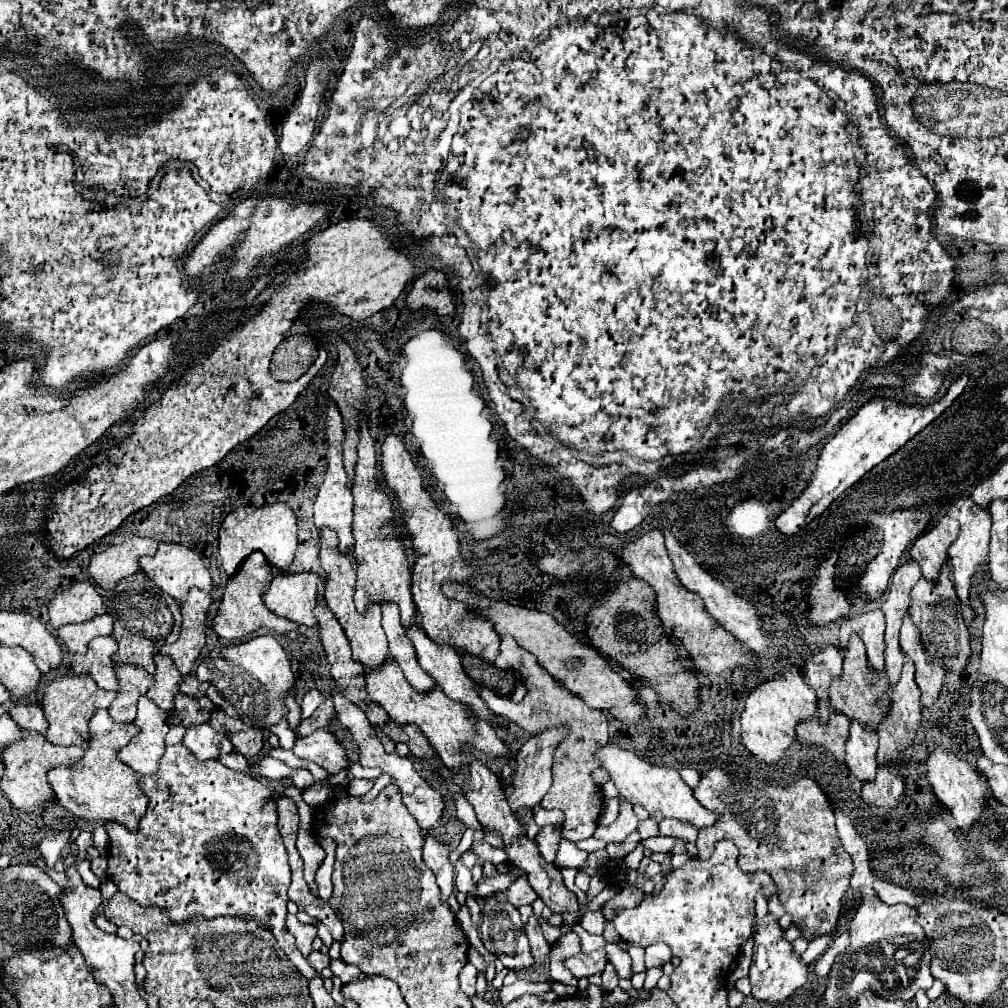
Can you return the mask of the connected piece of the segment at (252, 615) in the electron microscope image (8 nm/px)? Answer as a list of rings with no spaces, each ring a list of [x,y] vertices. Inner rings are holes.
[[[254,551],[252,555],[248,555],[242,561],[242,565],[238,567],[238,571],[234,573],[234,577],[230,577],[228,583],[226,583],[226,587],[224,587],[224,595],[222,595],[218,613],[216,613],[214,621],[212,621],[212,629],[220,637],[224,637],[224,639],[242,639],[246,635],[252,635],[256,629],[266,627],[270,631],[288,633],[294,639],[298,635],[298,625],[292,623],[292,621],[288,621],[288,619],[278,617],[262,601],[264,585],[268,585],[270,579],[272,579],[272,573],[270,573],[270,567],[268,567],[266,557],[260,551]]]

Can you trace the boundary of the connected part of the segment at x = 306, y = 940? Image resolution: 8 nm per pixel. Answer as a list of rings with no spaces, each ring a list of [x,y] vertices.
[[[294,915],[286,917],[286,927],[290,931],[290,935],[296,939],[296,947],[298,951],[306,957],[312,951],[312,941],[316,937],[316,929],[312,925],[304,925],[300,923]]]

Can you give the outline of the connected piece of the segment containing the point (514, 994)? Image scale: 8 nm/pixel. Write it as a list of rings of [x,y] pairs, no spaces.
[[[520,979],[520,981],[516,981],[516,983],[508,985],[508,987],[502,987],[498,991],[498,997],[500,997],[500,1001],[504,1005],[508,1005],[510,1001],[518,999],[524,993],[544,993],[548,991],[551,991],[551,986],[546,979],[543,982],[536,981],[536,983],[530,983],[528,979]]]

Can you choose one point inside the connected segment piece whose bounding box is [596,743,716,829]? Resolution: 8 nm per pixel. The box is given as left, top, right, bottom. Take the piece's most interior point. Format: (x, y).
(656, 788)

